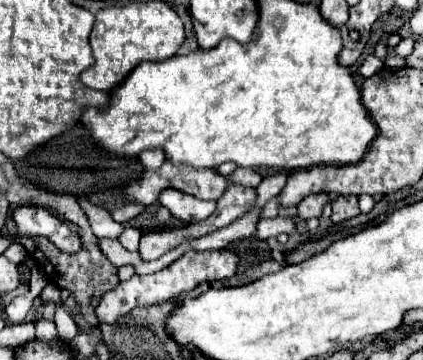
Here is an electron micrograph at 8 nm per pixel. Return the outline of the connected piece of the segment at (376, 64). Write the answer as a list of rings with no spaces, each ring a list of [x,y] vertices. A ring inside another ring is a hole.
[[[368,55],[364,61],[362,61],[362,65],[358,67],[358,73],[362,75],[362,77],[368,77],[368,75],[374,75],[376,71],[380,71],[384,67],[384,63],[380,61],[380,59],[376,59],[374,55]]]

